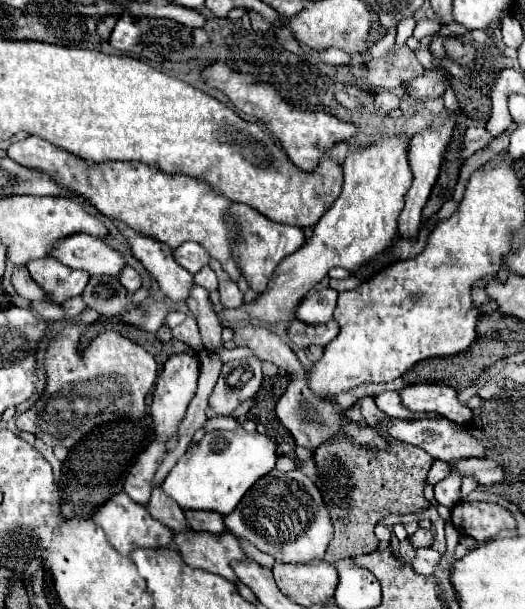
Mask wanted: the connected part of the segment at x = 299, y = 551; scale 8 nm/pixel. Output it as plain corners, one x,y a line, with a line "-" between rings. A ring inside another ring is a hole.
273,469
261,477
243,495
235,511
225,517
225,525
231,533
247,539
259,551
275,557
275,561
281,563
307,563
321,559
333,537
329,511
321,499
319,489
297,469
289,473

